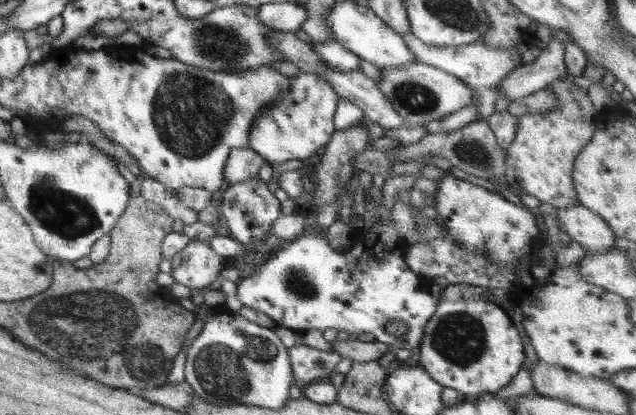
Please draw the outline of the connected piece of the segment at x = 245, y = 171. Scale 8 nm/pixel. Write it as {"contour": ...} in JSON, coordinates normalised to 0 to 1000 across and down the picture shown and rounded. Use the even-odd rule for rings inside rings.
{"contour":[[[392,357],[368,359],[355,386],[352,439],[362,448],[404,427],[407,407],[420,393],[426,395],[399,361]]]}

